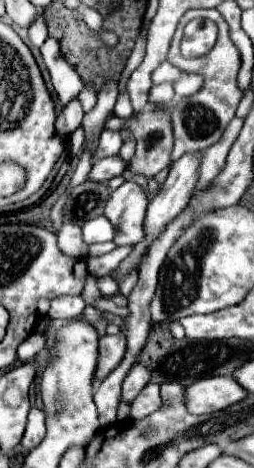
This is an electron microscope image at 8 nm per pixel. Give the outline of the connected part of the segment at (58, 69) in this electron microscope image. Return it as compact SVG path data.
M47 39L41 45L41 55L43 55L43 63L51 75L51 83L55 87L55 93L59 97L59 105L63 107L79 95L83 81L81 81L79 73L75 73L75 69L71 65L67 65L67 61L59 49L59 41Z

